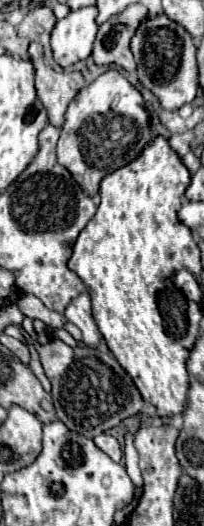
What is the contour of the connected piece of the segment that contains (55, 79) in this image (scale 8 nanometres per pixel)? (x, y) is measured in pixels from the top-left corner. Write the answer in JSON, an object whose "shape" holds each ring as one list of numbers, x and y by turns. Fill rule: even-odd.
{"shape":[[30,43,30,61,34,63,36,93,48,111,48,121,60,129,68,103,84,87,84,77,80,71,58,73,46,65,40,43]]}

